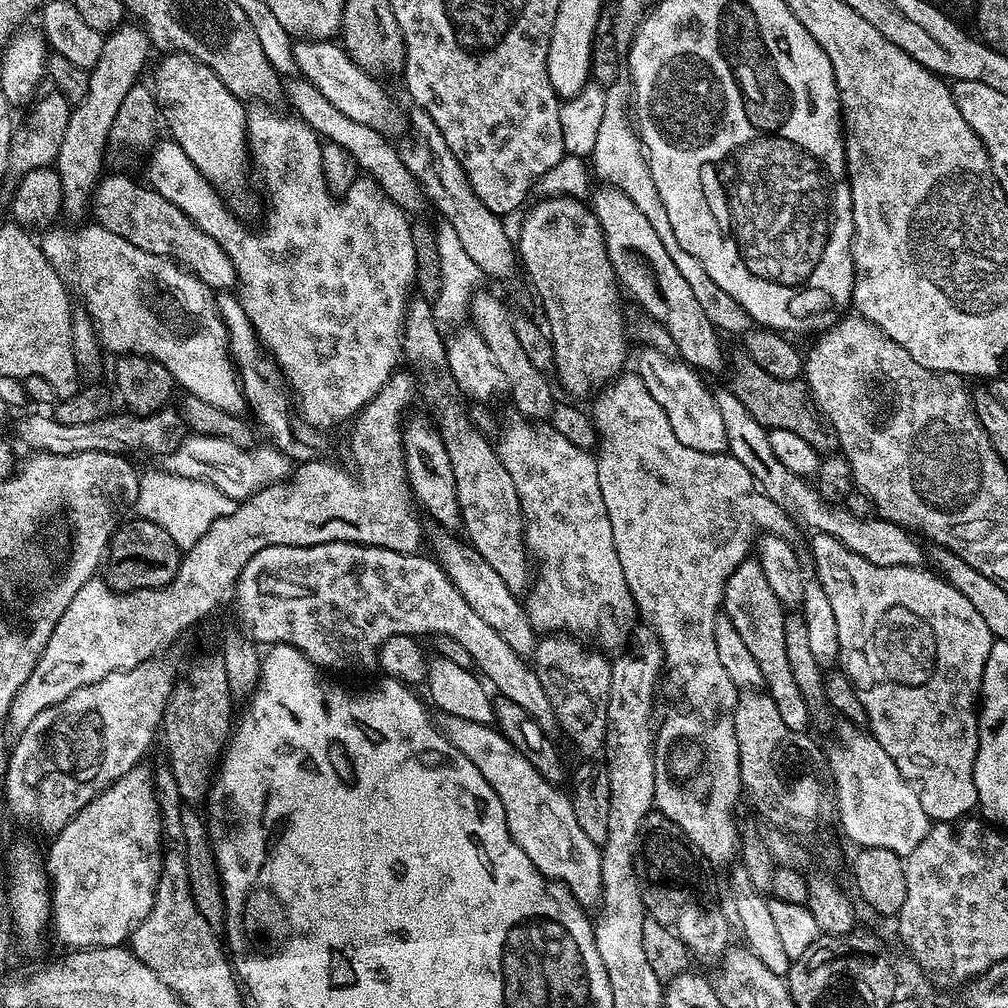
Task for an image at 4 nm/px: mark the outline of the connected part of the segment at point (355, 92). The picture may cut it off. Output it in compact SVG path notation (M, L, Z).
M307 38L301 39L299 42L292 45L292 56L296 59L296 69L303 79L309 80L314 86L318 86L318 90L322 92L322 96L334 106L348 115L355 122L360 122L364 126L370 126L374 130L382 133L384 136L395 137L395 132L400 127L405 127L406 116L396 109L394 101L390 100L384 88L380 85L381 81L373 76L371 72L363 72L357 64L348 57L348 53L344 51L339 43L332 40L310 40Z

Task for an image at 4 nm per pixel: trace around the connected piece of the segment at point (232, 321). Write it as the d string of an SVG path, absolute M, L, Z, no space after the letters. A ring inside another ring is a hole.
M228 290L221 291L218 296L218 303L220 317L223 318L224 325L228 327L229 352L232 353L233 363L240 375L240 386L243 390L245 405L249 411L254 412L259 422L268 430L273 439L271 441L289 458L298 462L306 462L311 459L311 456L323 457L325 455L323 453L324 440L320 437L323 435L316 434L316 437L313 438L312 450L308 446L301 446L302 440L294 430L292 416L288 408L289 397L287 395L285 395L286 397L282 396L274 387L270 386L258 368L258 358L262 356L262 348L239 295Z

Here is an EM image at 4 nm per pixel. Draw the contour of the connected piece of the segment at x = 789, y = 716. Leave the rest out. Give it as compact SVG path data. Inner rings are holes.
M749 558L736 568L728 579L722 608L727 619L738 630L742 642L746 642L750 654L754 654L754 662L758 662L758 668L762 670L767 695L774 698L782 714L782 722L786 722L786 726L795 732L808 732L810 717L806 710L806 698L802 698L802 690L798 690L794 670L790 668L790 657L786 654L786 606L770 588L759 560Z

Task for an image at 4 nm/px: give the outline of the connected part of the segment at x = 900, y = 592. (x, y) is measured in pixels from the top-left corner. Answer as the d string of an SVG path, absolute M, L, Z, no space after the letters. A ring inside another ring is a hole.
M812 532L810 538L812 538L812 560L820 564L818 579L826 590L826 596L830 598L830 610L834 610L834 622L838 622L839 663L848 681L856 687L862 706L866 706L870 735L879 742L882 750L886 750L886 754L890 754L890 758L894 758L894 766L898 766L898 770L916 787L916 791L920 794L922 810L926 810L929 821L959 822L965 819L971 813L968 811L977 807L978 790L974 786L974 762L980 749L980 713L978 711L982 704L980 691L984 681L986 658L990 658L990 650L994 643L990 626L986 626L982 614L974 610L970 598L966 598L966 594L958 594L958 590L954 590L954 586L950 586L948 581L935 571L924 572L923 567L874 566L874 562L866 562L866 558L854 554L854 550L842 546L842 542L838 542L838 538L830 534Z

